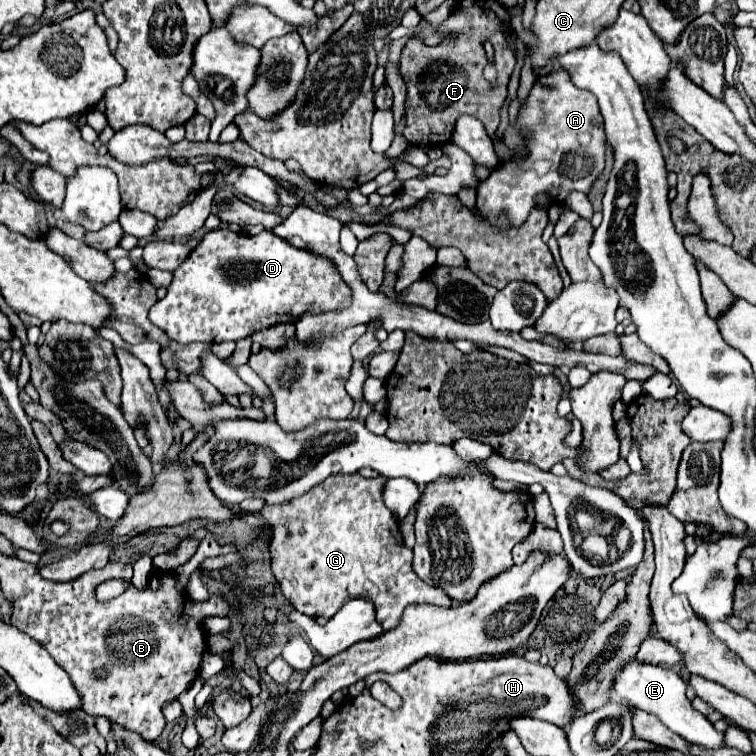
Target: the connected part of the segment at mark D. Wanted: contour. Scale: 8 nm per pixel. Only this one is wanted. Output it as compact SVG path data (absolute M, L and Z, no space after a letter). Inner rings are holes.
M216 228L202 236L200 244L182 260L182 264L172 272L174 278L166 288L166 296L158 300L150 308L150 320L162 328L168 338L188 344L188 342L228 342L248 338L258 330L284 324L298 322L306 312L324 314L336 312L340 308L348 308L352 302L350 286L340 278L336 264L310 250L294 248L288 240L272 234L242 234L232 232L228 228Z

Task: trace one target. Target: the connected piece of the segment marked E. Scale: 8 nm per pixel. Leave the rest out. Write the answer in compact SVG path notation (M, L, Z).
M632 658L614 672L612 696L618 700L626 700L640 710L658 716L658 720L666 728L680 734L684 740L688 740L692 744L700 744L704 748L714 748L714 750L724 746L724 734L716 732L714 726L692 708L690 700L686 698L686 682L680 678L680 674L674 668L668 668L668 666L662 668L662 666L646 664L646 662Z

